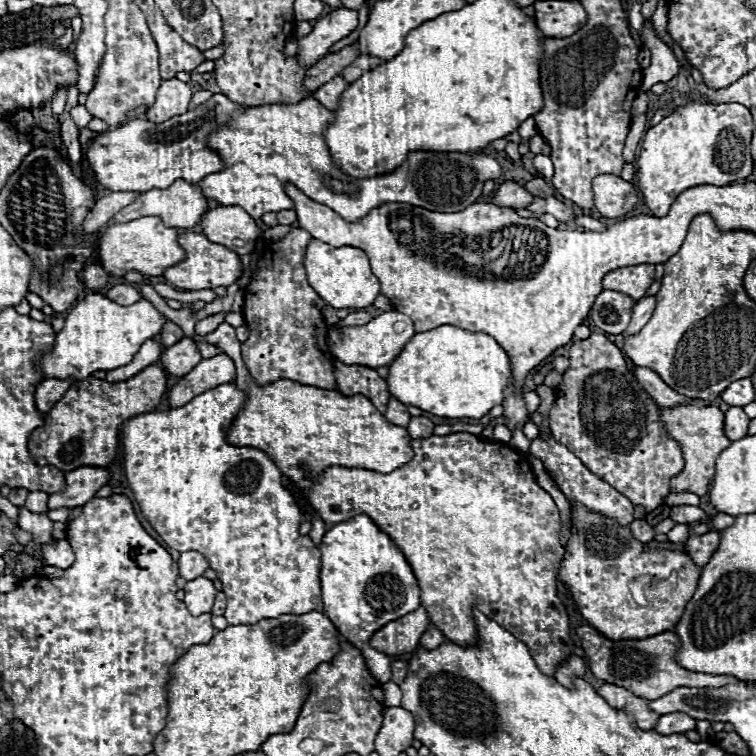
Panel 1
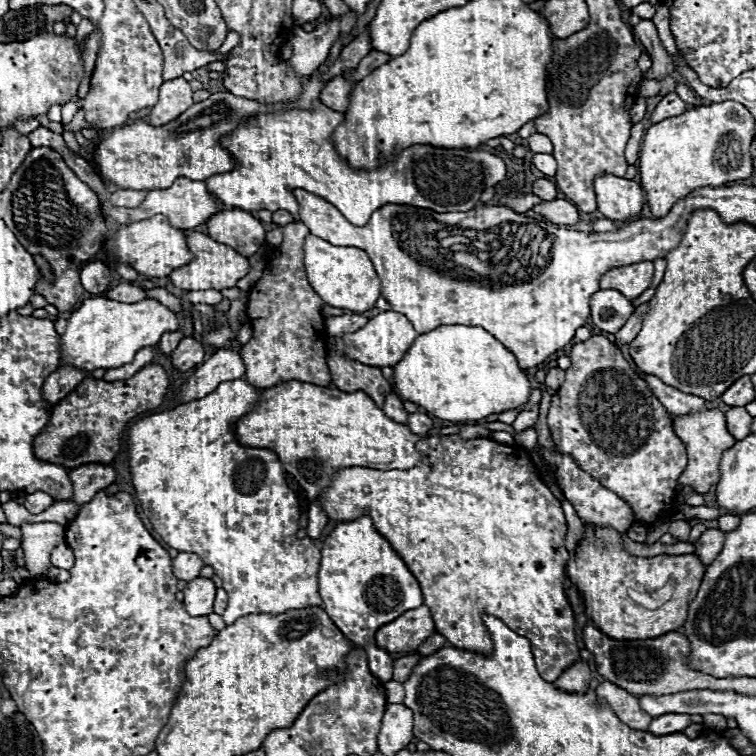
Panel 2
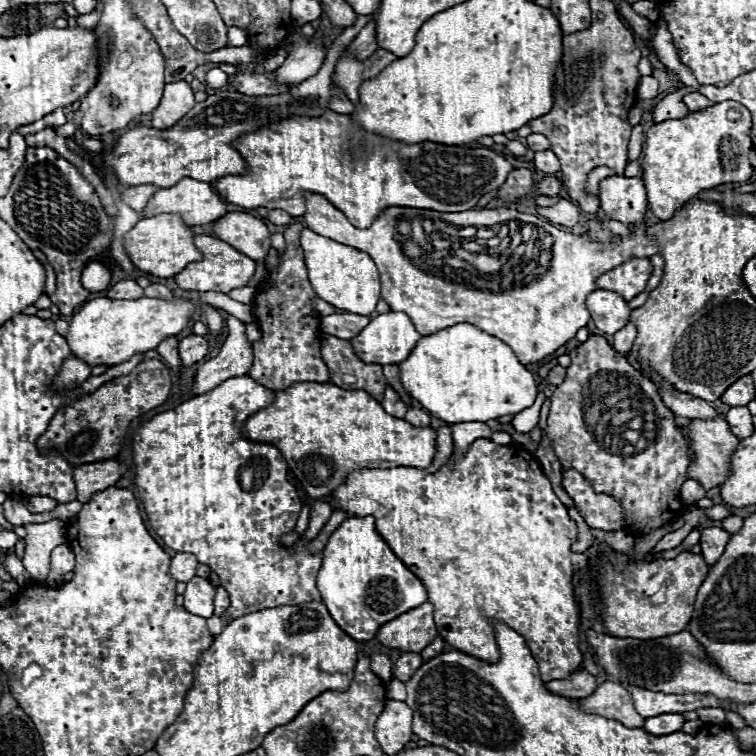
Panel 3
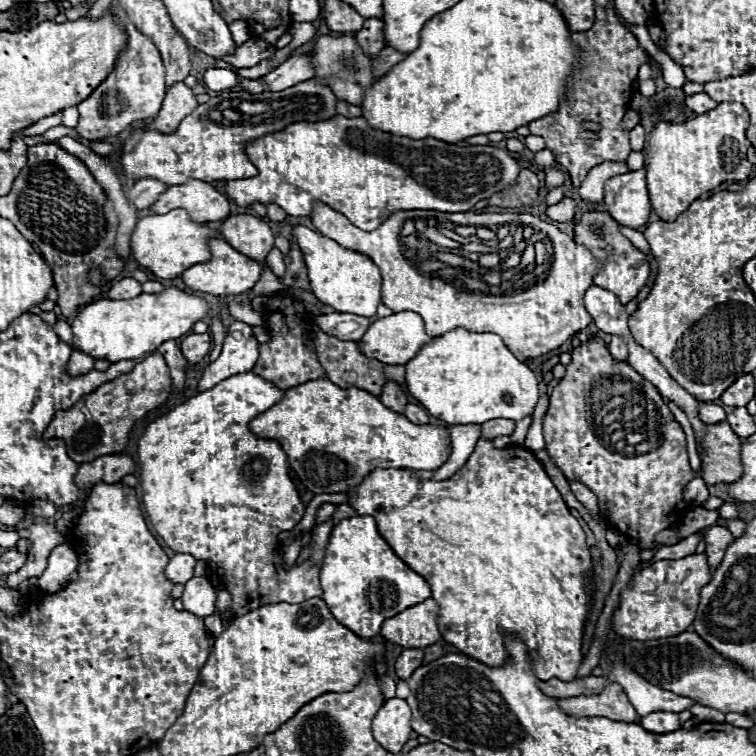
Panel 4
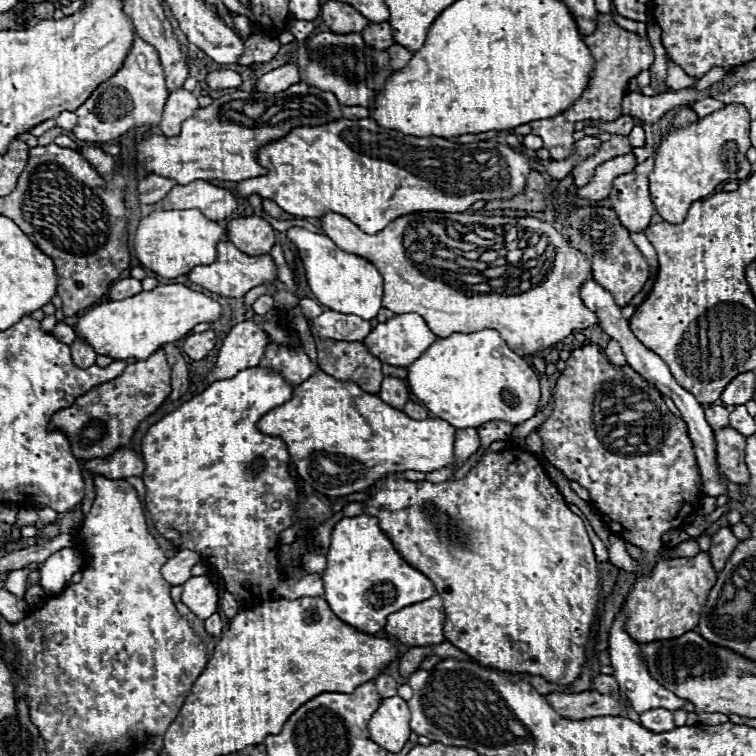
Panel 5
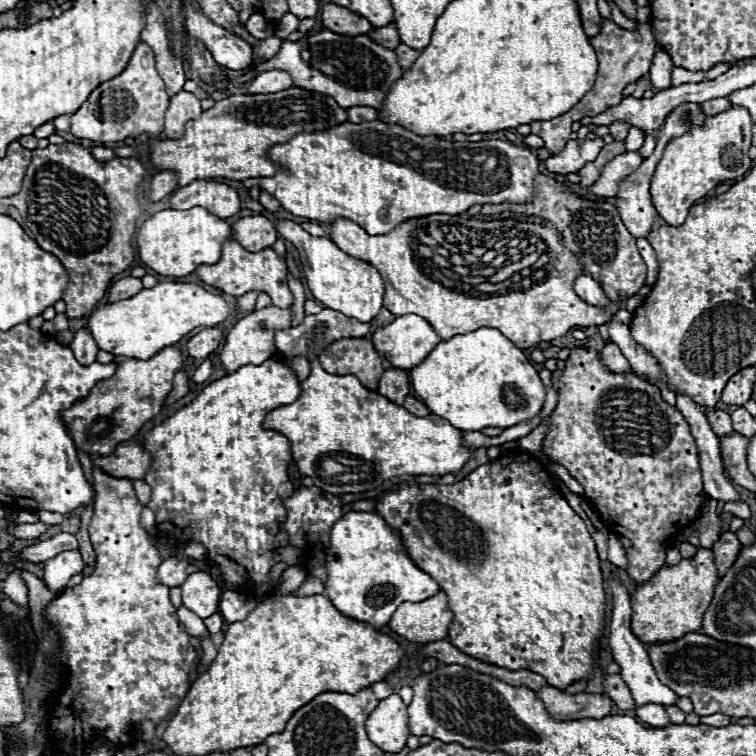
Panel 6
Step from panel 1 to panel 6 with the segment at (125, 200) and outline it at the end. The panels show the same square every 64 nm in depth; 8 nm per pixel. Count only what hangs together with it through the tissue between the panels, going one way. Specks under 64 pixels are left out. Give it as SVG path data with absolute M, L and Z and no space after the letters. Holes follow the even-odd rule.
M164 170L160 174L156 174L150 184L148 184L148 194L150 194L150 200L152 202L158 202L162 200L166 194L170 194L178 184L178 174L172 172L172 170Z

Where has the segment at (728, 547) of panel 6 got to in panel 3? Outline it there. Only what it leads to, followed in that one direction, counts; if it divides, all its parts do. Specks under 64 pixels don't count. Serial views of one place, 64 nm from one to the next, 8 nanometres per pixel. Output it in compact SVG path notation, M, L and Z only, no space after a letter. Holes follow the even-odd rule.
M704 528L702 530L702 538L700 538L700 546L702 546L702 556L704 560L712 566L718 562L718 558L724 554L724 546L730 540L730 534L722 528Z

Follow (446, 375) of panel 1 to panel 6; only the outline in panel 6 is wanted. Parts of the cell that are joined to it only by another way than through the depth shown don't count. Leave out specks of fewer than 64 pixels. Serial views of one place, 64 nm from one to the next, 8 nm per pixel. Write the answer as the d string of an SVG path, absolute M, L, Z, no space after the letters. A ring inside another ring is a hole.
M478 328L474 332L456 334L454 338L440 342L422 364L410 370L410 380L412 388L430 408L432 414L446 418L454 428L464 432L466 430L480 432L490 426L510 428L516 424L526 424L542 412L546 402L544 384L534 366L528 362L526 354L494 328Z

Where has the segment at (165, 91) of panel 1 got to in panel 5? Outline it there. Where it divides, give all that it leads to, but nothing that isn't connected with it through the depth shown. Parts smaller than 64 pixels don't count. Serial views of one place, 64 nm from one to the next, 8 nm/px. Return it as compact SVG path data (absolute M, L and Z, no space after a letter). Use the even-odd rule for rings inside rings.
M180 88L176 92L170 92L164 114L162 114L162 122L160 122L160 130L164 136L178 136L180 134L180 126L186 118L194 116L198 112L198 98Z

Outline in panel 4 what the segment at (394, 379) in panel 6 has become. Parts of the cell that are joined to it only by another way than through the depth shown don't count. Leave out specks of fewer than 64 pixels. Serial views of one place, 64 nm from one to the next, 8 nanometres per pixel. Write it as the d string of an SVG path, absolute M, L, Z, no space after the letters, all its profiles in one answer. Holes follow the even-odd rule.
M388 380L388 382L384 384L384 390L382 390L382 394L380 394L380 400L382 400L384 406L388 406L390 410L400 412L400 414L402 414L404 406L408 404L406 392L400 388L400 384L396 384L396 382L392 382L392 380Z

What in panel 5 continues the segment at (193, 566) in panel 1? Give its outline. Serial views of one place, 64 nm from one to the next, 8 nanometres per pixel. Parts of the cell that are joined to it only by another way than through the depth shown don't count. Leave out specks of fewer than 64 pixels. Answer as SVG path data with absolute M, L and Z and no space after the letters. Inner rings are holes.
M182 550L176 556L168 558L166 564L162 566L162 576L168 584L172 586L180 586L182 582L186 582L192 574L190 568L200 562L200 554L194 550Z

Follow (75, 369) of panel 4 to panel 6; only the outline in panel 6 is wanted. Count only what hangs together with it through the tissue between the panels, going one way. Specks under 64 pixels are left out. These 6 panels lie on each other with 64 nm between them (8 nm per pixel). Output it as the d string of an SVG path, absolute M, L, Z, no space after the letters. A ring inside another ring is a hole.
M80 328L76 334L74 334L74 340L70 344L74 356L78 362L82 364L90 364L90 362L96 362L96 352L98 352L98 346L90 334L88 328Z

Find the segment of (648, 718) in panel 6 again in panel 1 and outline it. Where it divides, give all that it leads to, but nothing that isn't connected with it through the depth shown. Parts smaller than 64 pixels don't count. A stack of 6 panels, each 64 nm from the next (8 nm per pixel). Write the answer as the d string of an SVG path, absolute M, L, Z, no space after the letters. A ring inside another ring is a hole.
M682 712L662 714L654 726L654 730L658 734L684 734L694 728L696 728L696 720L690 718L688 714L682 714Z

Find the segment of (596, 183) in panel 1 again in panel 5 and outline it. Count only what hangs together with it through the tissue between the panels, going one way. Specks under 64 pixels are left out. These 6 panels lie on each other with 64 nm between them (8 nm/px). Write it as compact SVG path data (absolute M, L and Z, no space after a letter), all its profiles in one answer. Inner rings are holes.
M656 154L638 164L630 174L618 176L612 184L612 208L630 232L644 232L650 226L654 206L648 192L648 176L654 168L654 160Z

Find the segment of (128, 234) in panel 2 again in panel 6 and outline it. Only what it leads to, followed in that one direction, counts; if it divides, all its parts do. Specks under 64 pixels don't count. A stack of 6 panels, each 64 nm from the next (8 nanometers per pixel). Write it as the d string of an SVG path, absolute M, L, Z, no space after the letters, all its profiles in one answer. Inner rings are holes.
M206 208L190 210L160 210L150 216L138 232L138 252L146 266L162 276L188 276L202 264L216 264L222 256L222 246L232 236L232 226L208 212Z

